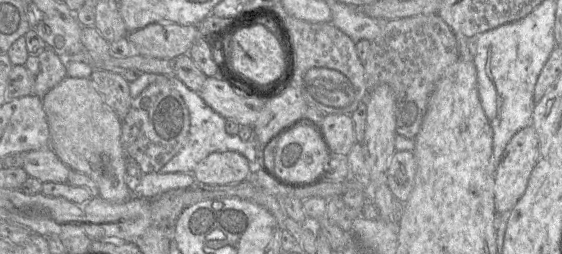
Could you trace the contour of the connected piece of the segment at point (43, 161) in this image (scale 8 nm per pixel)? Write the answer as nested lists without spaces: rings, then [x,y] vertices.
[[[49,147],[25,153],[23,168],[42,183],[67,183],[71,169]]]

